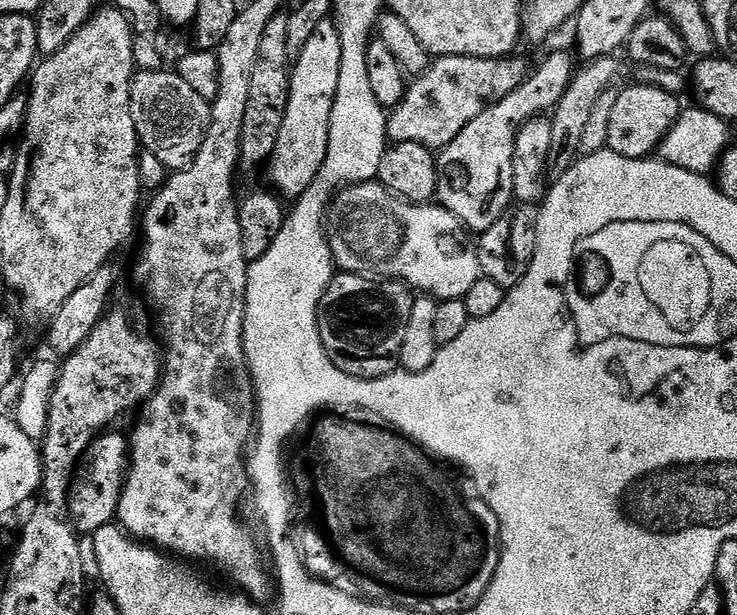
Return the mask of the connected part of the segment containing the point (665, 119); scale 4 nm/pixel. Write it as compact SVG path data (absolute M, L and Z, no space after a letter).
M633 82L629 88L621 87L618 91L618 102L614 102L614 111L610 113L608 148L635 160L651 157L659 149L666 134L670 134L676 119L680 117L680 99L677 93L655 88L653 84Z

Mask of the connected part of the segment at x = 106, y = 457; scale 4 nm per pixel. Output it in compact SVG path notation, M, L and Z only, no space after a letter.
M108 430L96 437L87 450L88 473L77 471L70 493L70 516L81 533L91 534L116 520L124 478L130 467L130 440L127 435Z

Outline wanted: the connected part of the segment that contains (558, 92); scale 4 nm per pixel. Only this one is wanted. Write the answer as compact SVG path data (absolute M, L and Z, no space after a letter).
M556 52L546 57L544 65L535 72L536 69L509 96L502 98L502 102L482 110L482 114L439 153L438 203L461 220L469 233L483 234L490 230L490 226L513 207L516 133L533 116L543 116L555 109L572 82L574 67L566 53Z

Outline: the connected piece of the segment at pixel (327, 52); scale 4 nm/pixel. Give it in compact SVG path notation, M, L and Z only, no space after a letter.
M329 18L317 27L314 35L306 42L302 54L294 60L286 118L283 119L278 145L266 165L266 173L273 184L271 187L287 199L299 199L313 184L325 164L341 64L341 34L335 19Z

